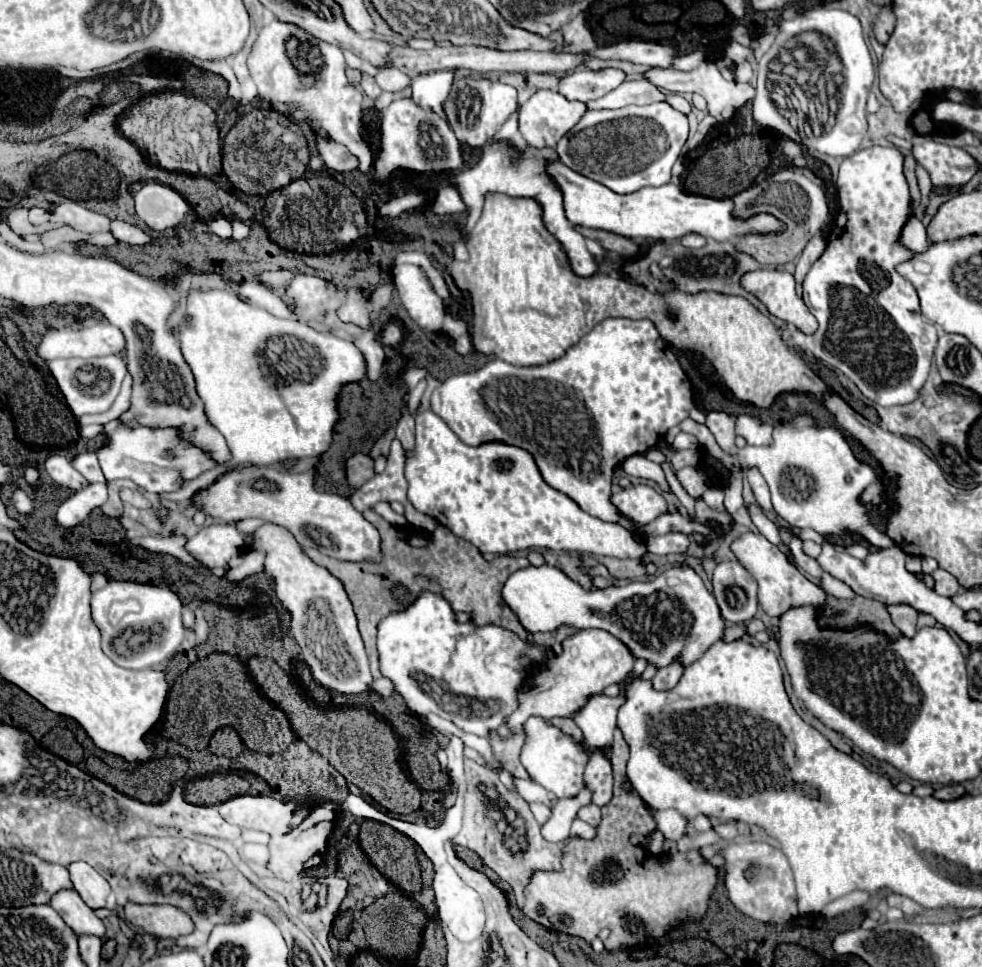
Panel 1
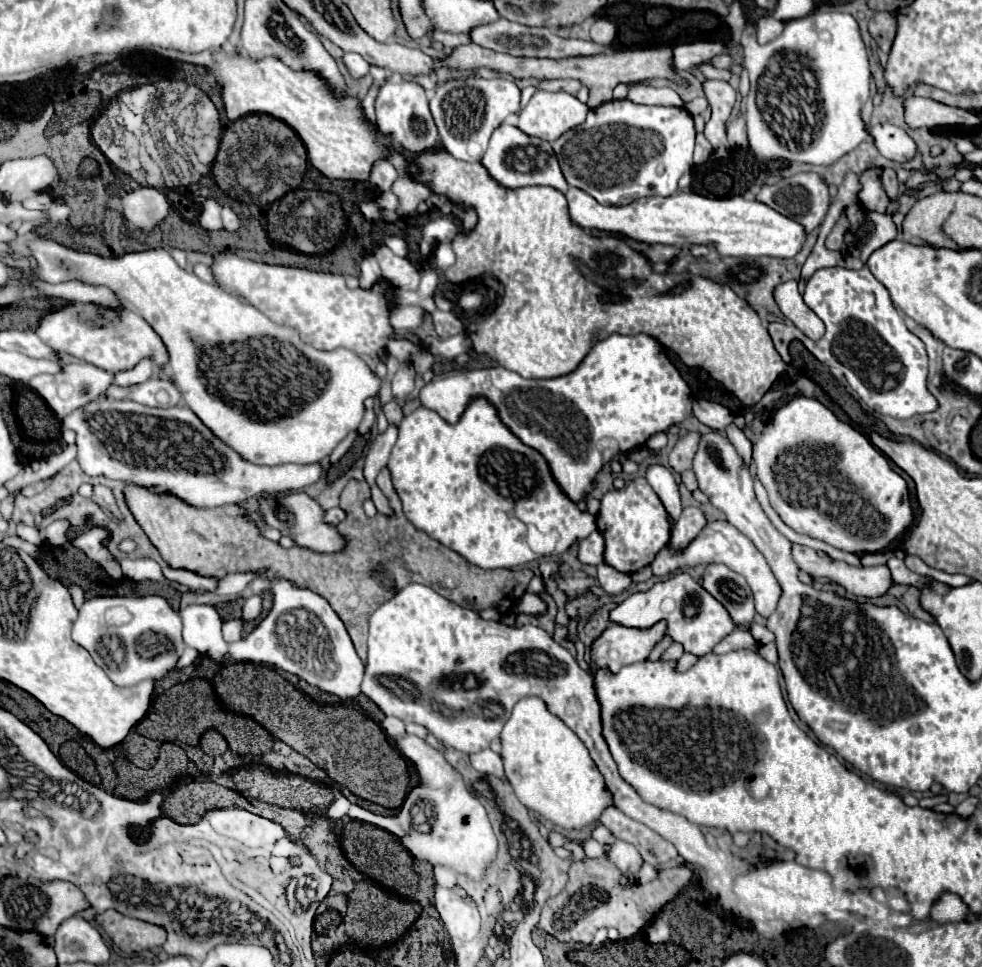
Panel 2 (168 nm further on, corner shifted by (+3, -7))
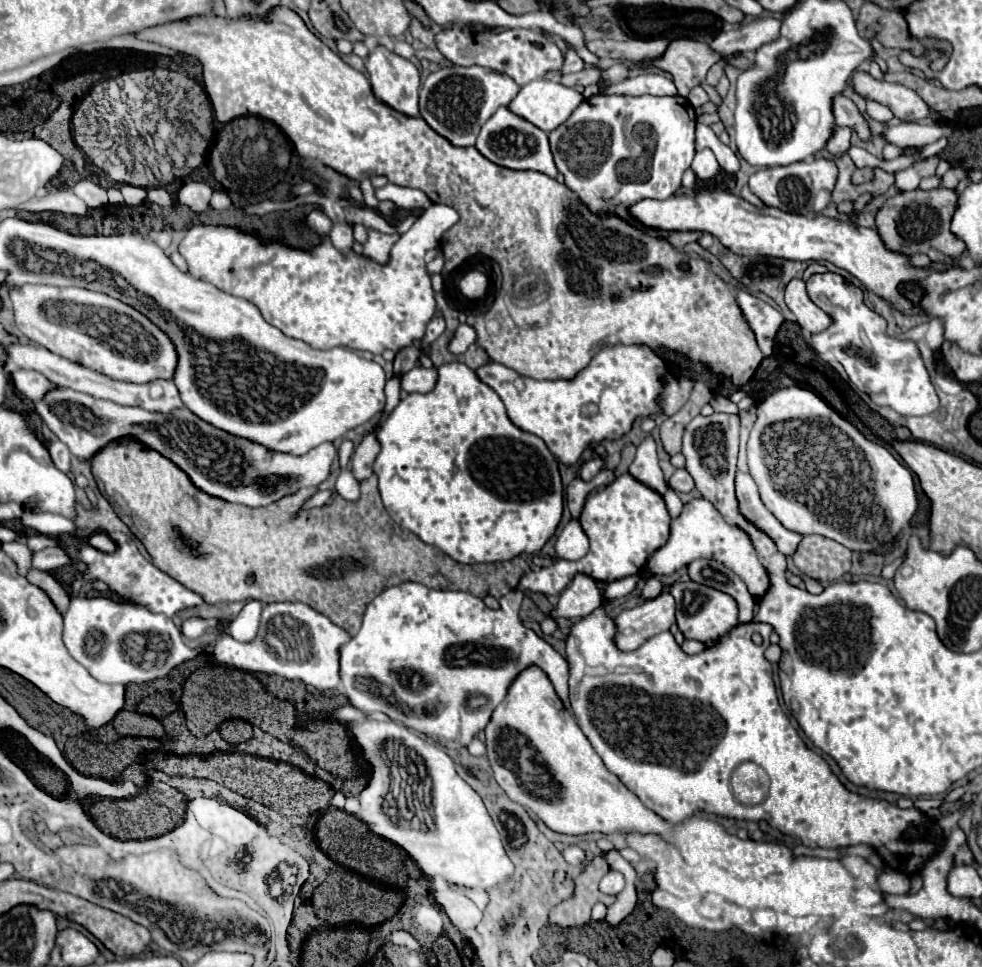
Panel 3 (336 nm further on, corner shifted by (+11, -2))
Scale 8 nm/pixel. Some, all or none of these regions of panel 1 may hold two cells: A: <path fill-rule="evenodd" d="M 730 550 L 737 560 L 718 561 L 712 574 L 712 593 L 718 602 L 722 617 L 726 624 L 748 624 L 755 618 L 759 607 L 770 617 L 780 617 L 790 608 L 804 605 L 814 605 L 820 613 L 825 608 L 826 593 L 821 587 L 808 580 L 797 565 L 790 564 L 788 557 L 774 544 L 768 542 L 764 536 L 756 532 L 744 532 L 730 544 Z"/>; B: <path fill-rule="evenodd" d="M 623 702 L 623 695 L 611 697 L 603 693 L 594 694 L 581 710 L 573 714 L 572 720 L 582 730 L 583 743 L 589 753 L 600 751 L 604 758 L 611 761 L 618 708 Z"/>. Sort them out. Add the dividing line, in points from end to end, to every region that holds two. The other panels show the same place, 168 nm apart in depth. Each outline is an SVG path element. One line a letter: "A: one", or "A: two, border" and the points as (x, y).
A: two, border (737, 560), (756, 583), (756, 599), (759, 606)
B: one

